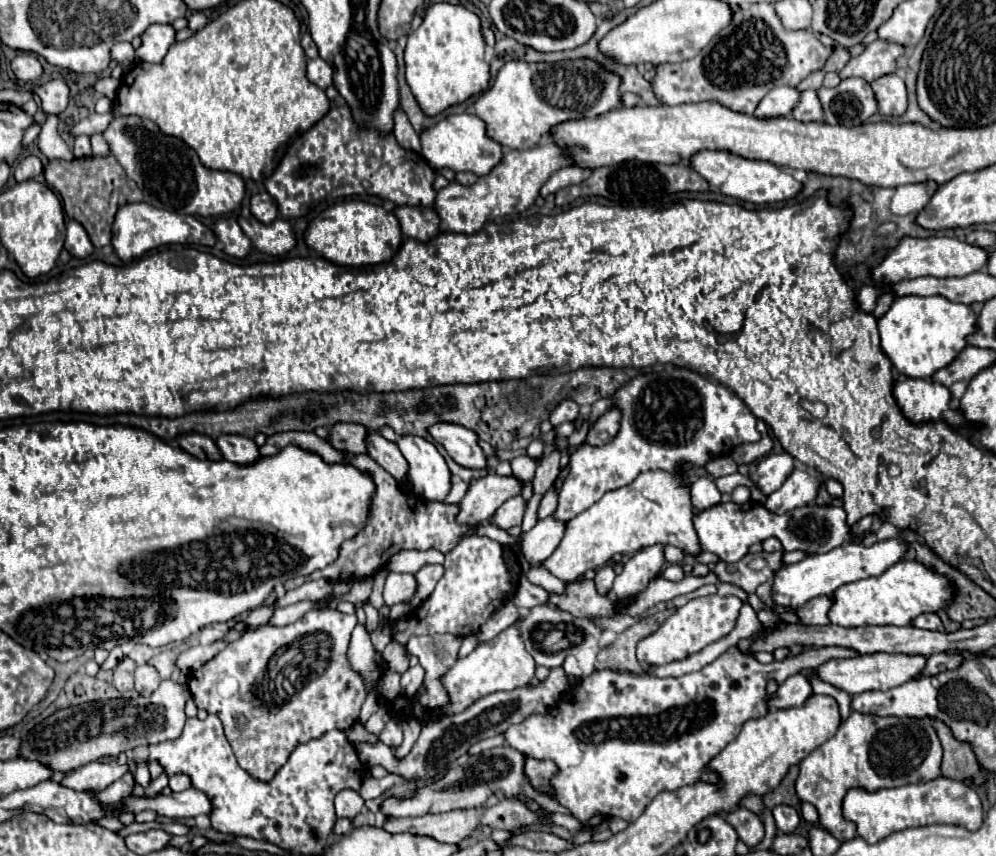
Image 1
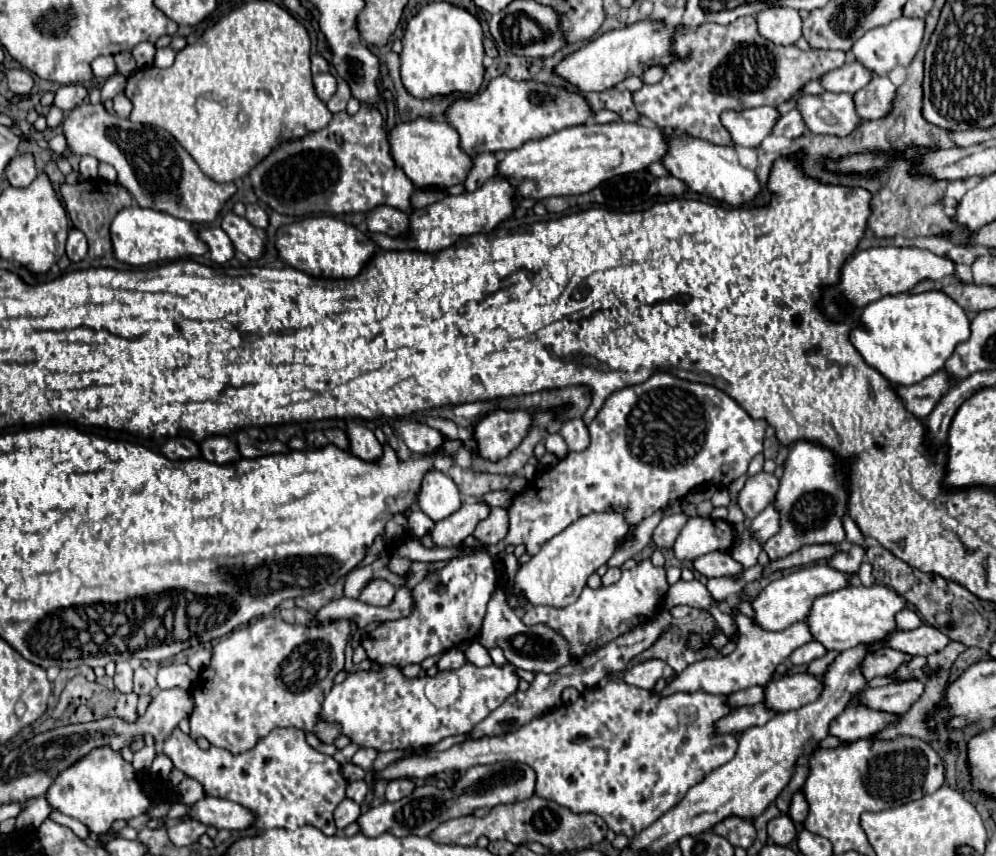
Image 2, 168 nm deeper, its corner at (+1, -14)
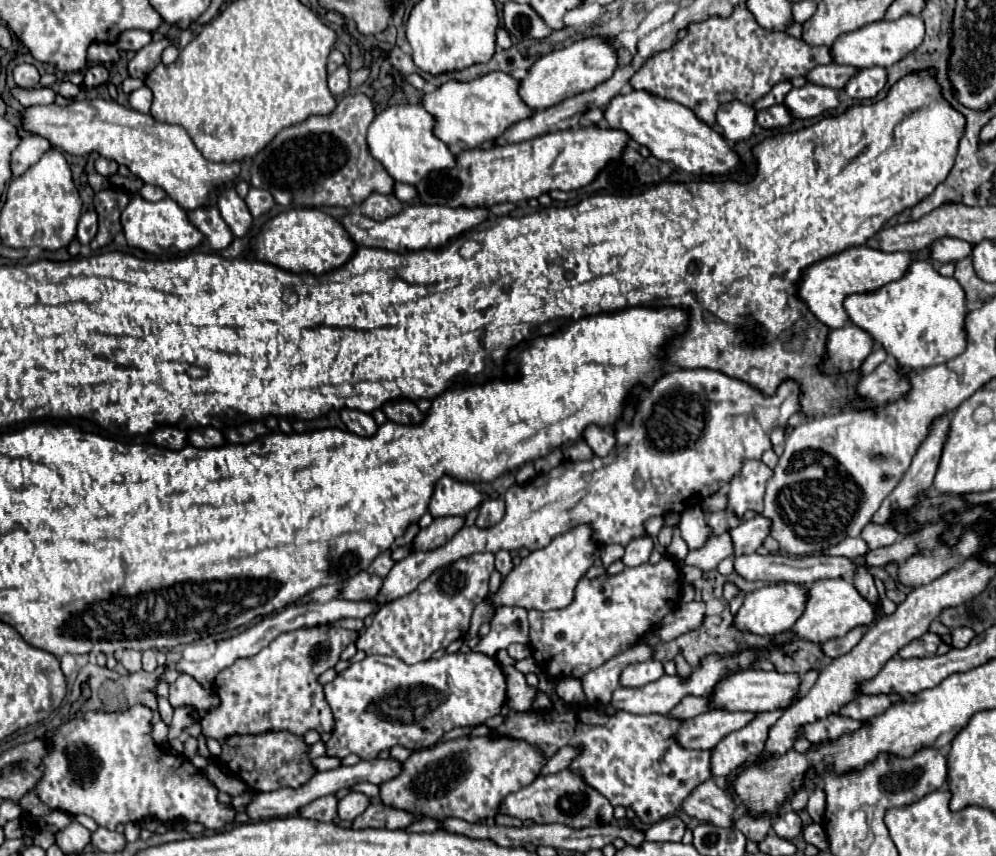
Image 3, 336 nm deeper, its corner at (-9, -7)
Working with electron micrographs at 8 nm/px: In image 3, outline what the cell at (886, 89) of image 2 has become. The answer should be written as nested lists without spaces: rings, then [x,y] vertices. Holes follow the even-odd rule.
[[[884,67],[860,69],[854,79],[844,87],[844,93],[852,99],[874,99],[886,85],[888,73]]]

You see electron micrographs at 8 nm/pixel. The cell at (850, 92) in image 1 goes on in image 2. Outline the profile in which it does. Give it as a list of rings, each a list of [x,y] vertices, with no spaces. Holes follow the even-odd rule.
[[[824,92],[818,96],[802,96],[798,98],[796,108],[814,134],[848,136],[860,124],[852,94]]]

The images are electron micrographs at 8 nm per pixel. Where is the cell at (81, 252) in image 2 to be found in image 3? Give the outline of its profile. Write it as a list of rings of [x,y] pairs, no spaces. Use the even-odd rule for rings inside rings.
[[[88,211],[80,217],[78,221],[78,241],[82,245],[88,245],[94,235],[96,235],[96,229],[98,229],[98,223],[96,223],[96,213],[94,211]]]

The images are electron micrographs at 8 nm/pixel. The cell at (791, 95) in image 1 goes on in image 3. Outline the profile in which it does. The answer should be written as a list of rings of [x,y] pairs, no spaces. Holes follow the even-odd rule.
[[[730,101],[718,109],[716,123],[722,127],[724,139],[728,139],[730,143],[738,143],[754,135],[758,127],[756,119],[758,111],[752,105],[746,105],[742,101]]]

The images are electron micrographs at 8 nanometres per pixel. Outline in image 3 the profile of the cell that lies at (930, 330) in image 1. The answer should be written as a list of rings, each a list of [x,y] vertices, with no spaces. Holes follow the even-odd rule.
[[[916,261],[910,271],[870,295],[850,295],[844,303],[850,321],[864,329],[902,367],[926,369],[950,361],[966,349],[966,293],[952,277],[942,277],[930,261]]]

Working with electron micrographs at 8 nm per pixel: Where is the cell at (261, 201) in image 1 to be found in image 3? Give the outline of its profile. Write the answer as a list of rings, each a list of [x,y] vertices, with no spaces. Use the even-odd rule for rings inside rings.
[[[256,187],[250,189],[250,193],[246,195],[244,201],[246,201],[246,205],[248,205],[248,209],[254,217],[260,217],[260,215],[268,213],[274,207],[274,197],[268,191],[256,189]]]

